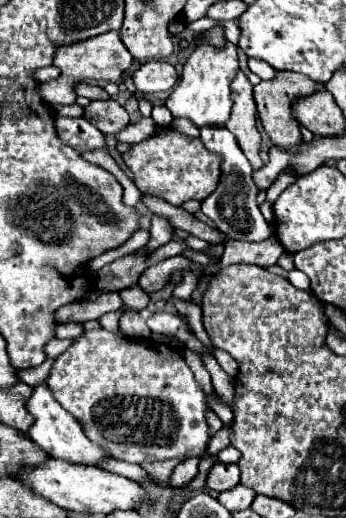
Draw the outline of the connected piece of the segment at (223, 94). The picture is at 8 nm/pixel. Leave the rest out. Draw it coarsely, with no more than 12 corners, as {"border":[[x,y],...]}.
{"border":[[198,46],[166,100],[174,118],[226,128],[236,46]]}

